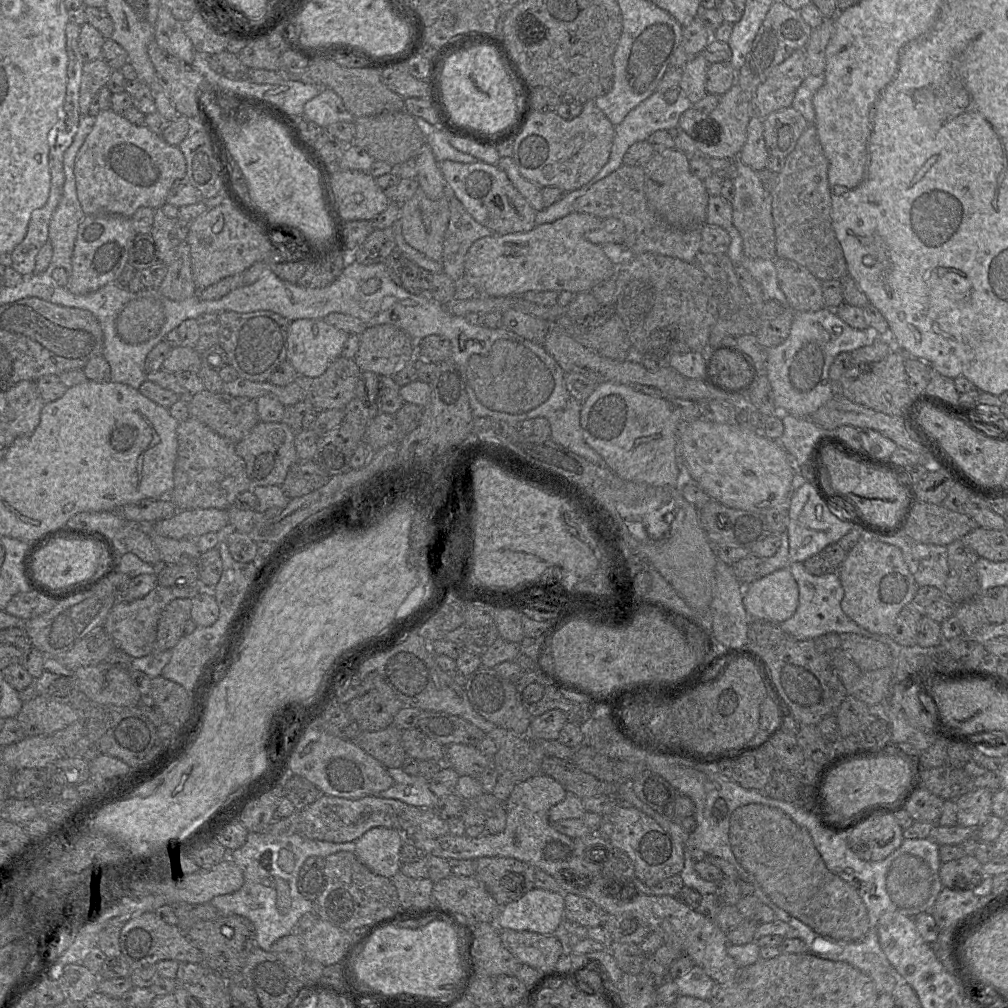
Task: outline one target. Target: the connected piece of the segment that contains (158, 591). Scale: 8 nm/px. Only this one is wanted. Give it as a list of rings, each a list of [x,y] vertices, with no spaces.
[[[156,585],[146,596],[133,601],[118,600],[110,611],[103,628],[113,639],[116,648],[132,658],[152,654],[157,636],[158,622],[165,607],[175,599],[193,599],[198,586],[165,587]]]

